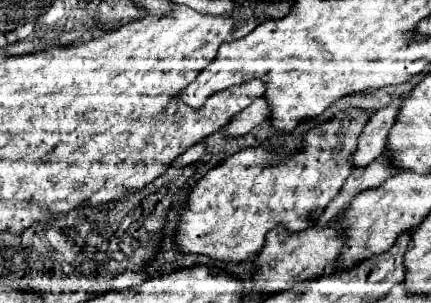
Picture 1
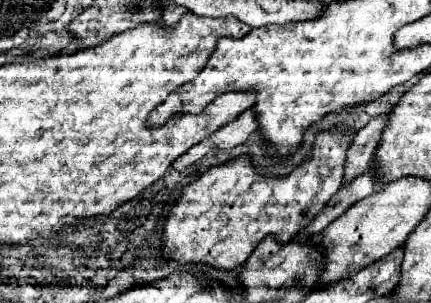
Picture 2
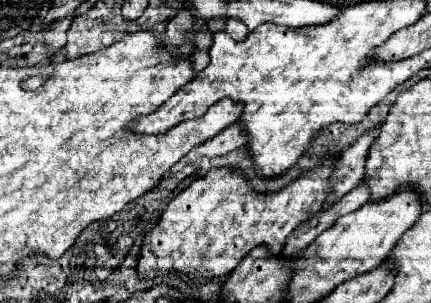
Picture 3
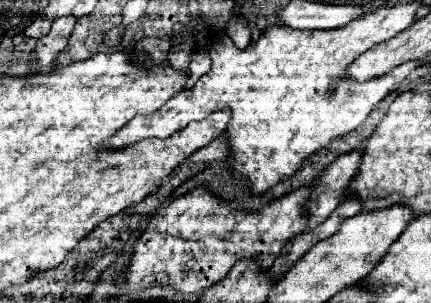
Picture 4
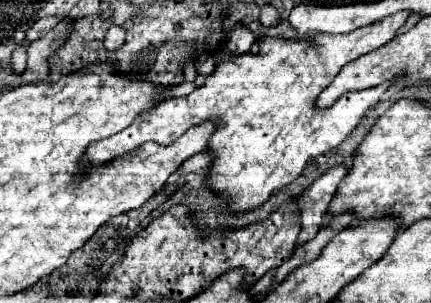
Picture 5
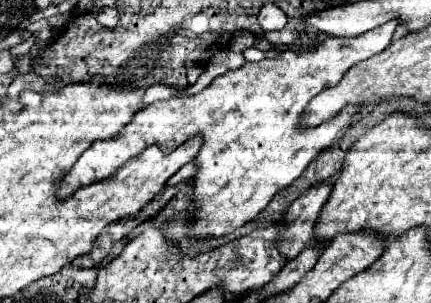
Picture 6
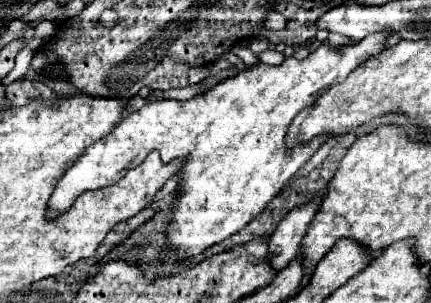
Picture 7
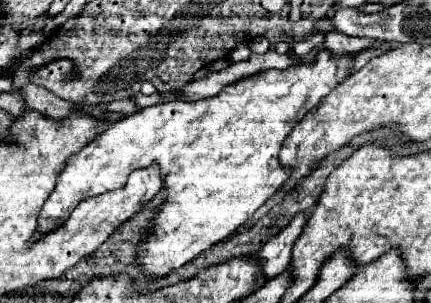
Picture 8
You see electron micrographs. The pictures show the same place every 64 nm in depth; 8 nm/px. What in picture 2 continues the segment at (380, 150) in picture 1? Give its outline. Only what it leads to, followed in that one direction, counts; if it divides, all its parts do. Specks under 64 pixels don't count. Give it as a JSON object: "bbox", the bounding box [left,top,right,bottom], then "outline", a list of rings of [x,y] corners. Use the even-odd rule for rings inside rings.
{"bbox":[344,114,388,184],"outline":[[[388,114],[376,116],[370,120],[368,126],[364,126],[360,132],[356,132],[356,136],[352,138],[352,144],[346,152],[346,164],[344,164],[344,184],[352,182],[354,178],[358,178],[360,174],[368,172],[372,166],[372,158],[374,158],[374,150],[378,146],[378,140],[382,136],[382,130],[386,126]]]}

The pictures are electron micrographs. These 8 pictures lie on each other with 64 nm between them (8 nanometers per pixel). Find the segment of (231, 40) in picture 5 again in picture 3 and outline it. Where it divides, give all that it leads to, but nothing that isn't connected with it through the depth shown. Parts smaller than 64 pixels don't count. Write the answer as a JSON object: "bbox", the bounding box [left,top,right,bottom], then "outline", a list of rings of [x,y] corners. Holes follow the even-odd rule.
{"bbox":[226,20,248,42],"outline":[[[228,20],[226,22],[226,32],[236,40],[236,42],[242,42],[246,36],[248,36],[248,28],[246,24],[234,24],[236,20]]]}

